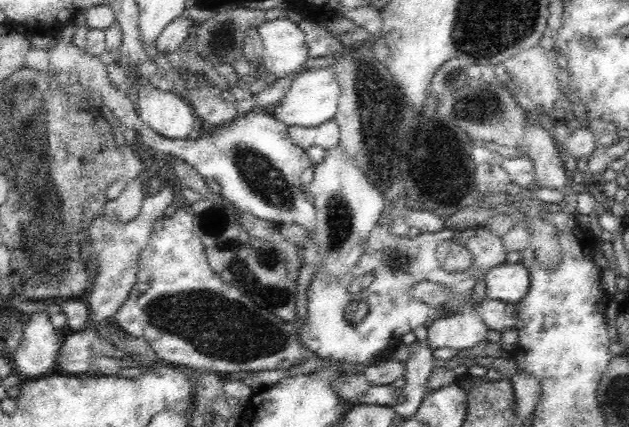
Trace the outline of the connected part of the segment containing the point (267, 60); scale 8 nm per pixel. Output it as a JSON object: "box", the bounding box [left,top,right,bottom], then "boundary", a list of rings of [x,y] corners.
{"box":[258,18,311,78],"boundary":[[[289,18],[265,20],[258,29],[263,42],[261,68],[277,78],[300,73],[311,63],[304,31]]]}

